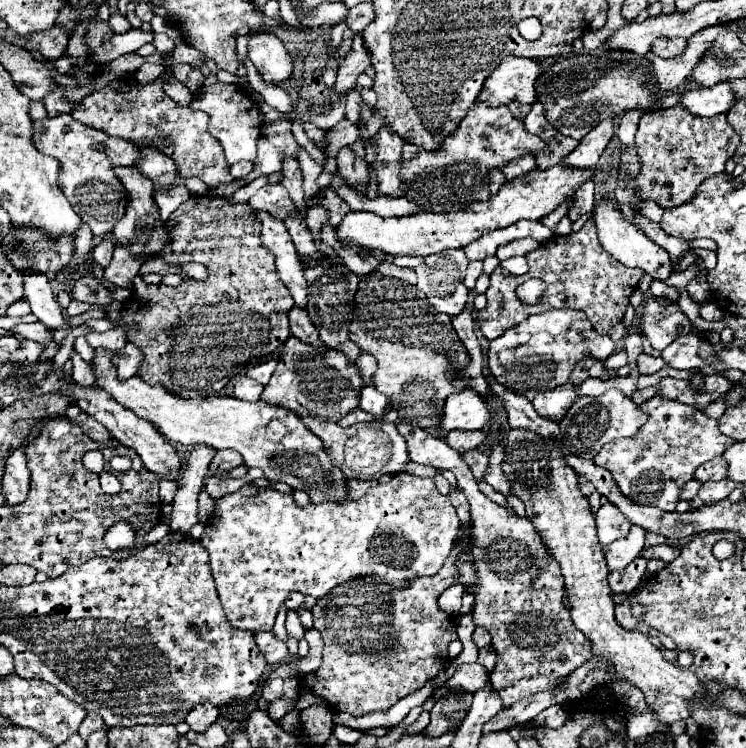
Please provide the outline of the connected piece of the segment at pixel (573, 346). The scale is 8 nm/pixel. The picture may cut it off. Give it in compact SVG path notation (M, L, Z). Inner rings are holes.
M549 310L527 318L519 326L501 334L501 338L489 342L487 356L489 370L501 386L533 400L533 396L539 392L547 392L565 384L577 362L585 358L607 360L613 352L613 340L607 334L597 334L581 310Z

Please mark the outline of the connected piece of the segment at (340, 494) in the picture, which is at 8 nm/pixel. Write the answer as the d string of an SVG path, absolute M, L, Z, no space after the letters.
M105 348L93 350L93 360L89 366L95 374L95 386L105 390L127 410L133 410L137 418L149 420L165 440L185 446L213 446L213 450L237 450L247 468L261 468L267 480L277 478L279 482L289 484L293 490L307 492L313 504L347 500L347 478L341 474L341 470L337 470L329 458L329 452L321 446L321 440L291 410L271 406L261 400L243 402L233 396L181 398L169 392L161 382L149 386L141 376L131 376L129 380L121 382L113 364L117 356L117 352Z

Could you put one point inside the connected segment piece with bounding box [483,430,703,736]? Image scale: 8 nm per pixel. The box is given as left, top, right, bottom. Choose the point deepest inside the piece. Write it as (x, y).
(539, 476)

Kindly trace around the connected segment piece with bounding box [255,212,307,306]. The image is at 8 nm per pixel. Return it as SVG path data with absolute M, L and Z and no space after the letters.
M255 212L257 220L261 222L261 246L275 256L275 266L279 278L285 282L289 292L295 298L297 306L307 304L307 280L303 276L303 266L297 256L295 244L291 234L287 232L285 224L271 218L267 212Z

